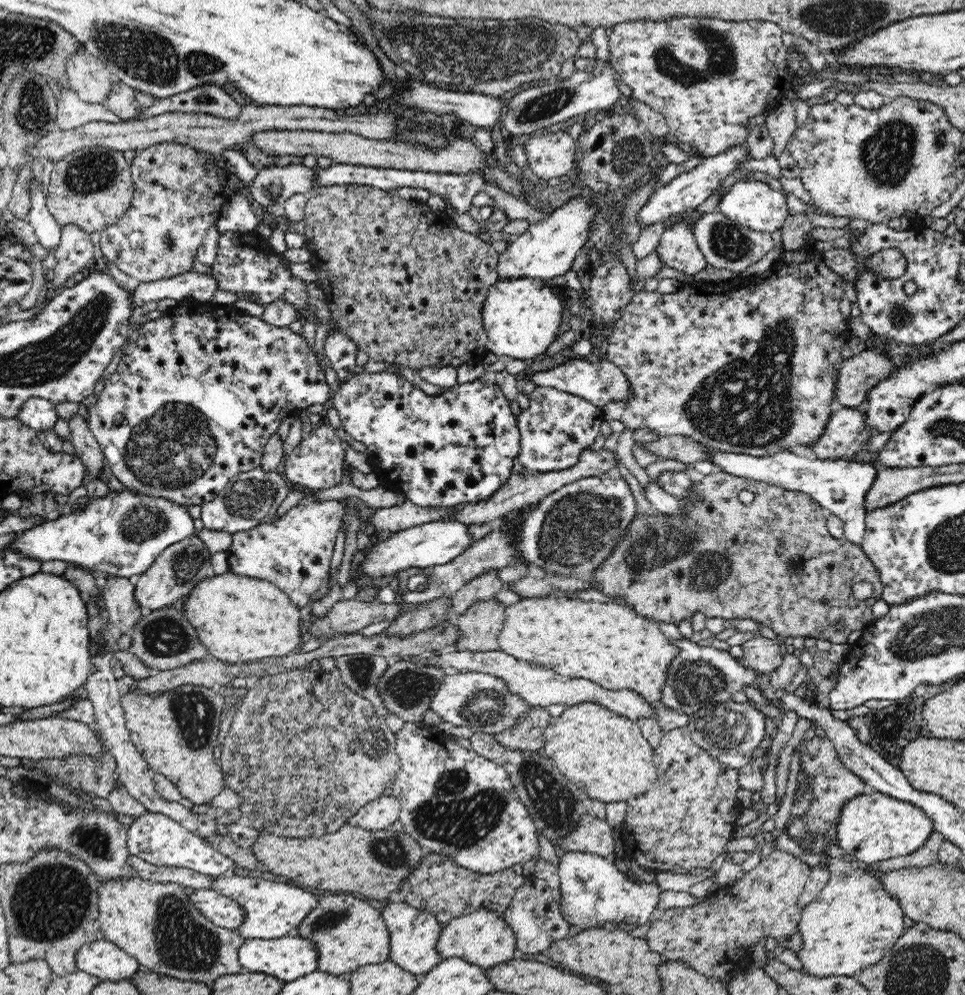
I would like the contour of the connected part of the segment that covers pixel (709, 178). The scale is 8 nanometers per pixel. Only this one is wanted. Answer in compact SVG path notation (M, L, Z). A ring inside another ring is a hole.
M745 145L732 148L730 152L724 152L724 154L718 154L718 156L702 158L702 164L696 166L694 170L680 174L670 183L660 184L654 190L655 192L650 196L650 199L642 206L640 212L638 212L638 217L636 217L638 225L644 228L653 224L662 223L665 220L669 220L670 217L685 217L689 213L692 213L700 204L713 196L718 184L727 178L730 172L737 170L741 161L748 158L748 150Z

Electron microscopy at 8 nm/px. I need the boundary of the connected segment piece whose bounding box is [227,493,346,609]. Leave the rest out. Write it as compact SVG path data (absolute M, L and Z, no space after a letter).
M305 493L298 505L292 507L279 519L233 533L232 544L227 550L229 572L236 576L249 576L275 584L301 609L311 602L312 596L319 590L322 581L327 578L334 542L338 538L338 529L345 514L346 510L340 505L340 501L316 501L310 497L310 493Z

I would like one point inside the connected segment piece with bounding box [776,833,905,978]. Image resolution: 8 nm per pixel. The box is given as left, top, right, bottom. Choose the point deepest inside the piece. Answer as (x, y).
(852, 923)

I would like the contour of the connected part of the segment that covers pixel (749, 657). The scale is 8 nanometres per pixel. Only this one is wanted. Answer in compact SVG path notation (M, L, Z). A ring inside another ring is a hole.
M758 634L752 640L742 644L741 647L747 667L762 672L762 674L770 674L782 664L784 655L776 639L768 640Z

